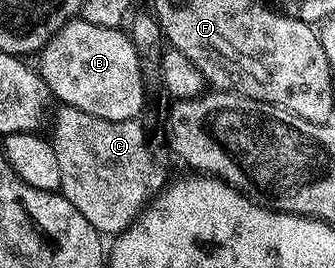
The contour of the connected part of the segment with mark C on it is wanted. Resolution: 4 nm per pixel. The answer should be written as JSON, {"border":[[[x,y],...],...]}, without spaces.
{"border":[[[63,106],[59,114],[59,131],[53,137],[53,145],[57,152],[57,164],[61,171],[59,190],[97,228],[104,236],[118,236],[138,221],[144,209],[151,205],[168,185],[167,170],[155,159],[151,146],[147,143],[147,134],[143,131],[142,121],[101,120],[97,116],[89,116],[72,106]]]}

